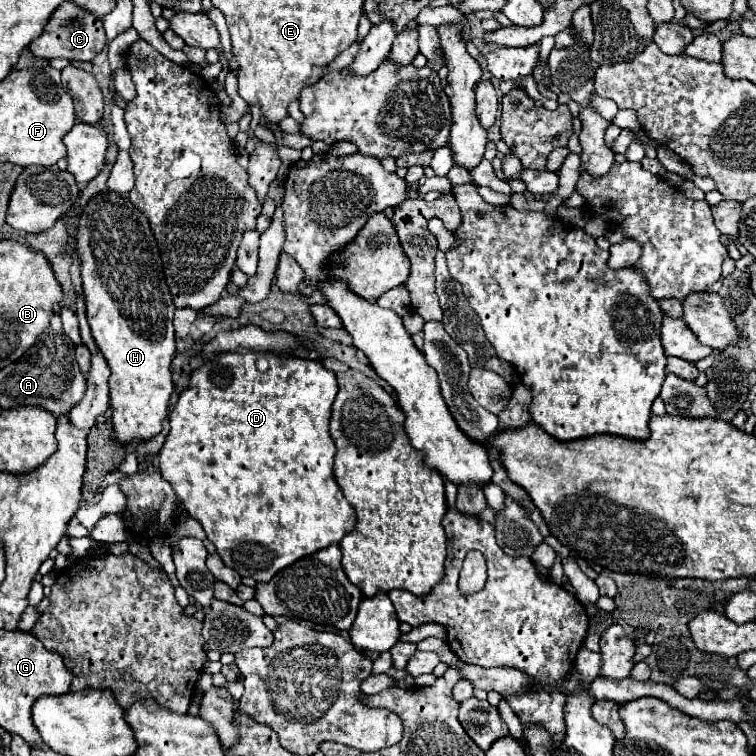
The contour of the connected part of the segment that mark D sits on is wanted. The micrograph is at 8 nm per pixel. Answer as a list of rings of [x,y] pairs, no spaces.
[[[222,352],[220,356],[204,362],[200,368],[192,372],[188,388],[178,396],[178,402],[170,414],[170,432],[158,454],[162,478],[170,482],[176,496],[184,504],[186,512],[202,524],[208,540],[216,546],[216,552],[220,554],[222,562],[228,568],[234,568],[240,576],[252,576],[256,582],[270,582],[278,570],[290,566],[292,562],[304,556],[318,552],[324,546],[338,544],[344,538],[344,534],[354,528],[356,524],[354,508],[338,490],[338,484],[332,474],[332,458],[336,446],[328,432],[328,420],[336,392],[338,392],[336,376],[334,372],[326,370],[320,360],[306,360],[286,354],[260,353],[256,356],[256,352]]]

